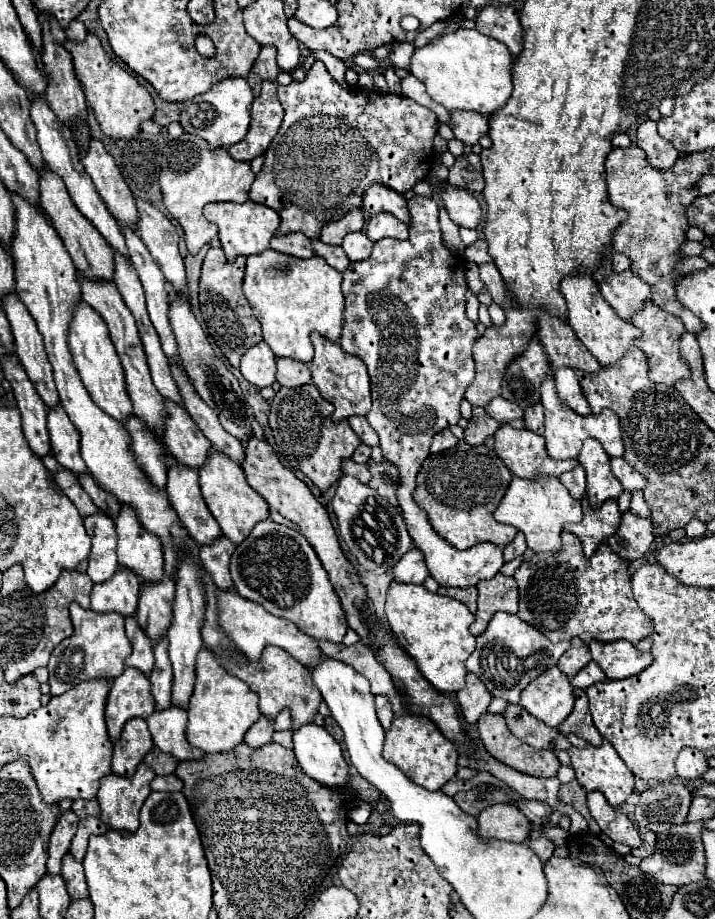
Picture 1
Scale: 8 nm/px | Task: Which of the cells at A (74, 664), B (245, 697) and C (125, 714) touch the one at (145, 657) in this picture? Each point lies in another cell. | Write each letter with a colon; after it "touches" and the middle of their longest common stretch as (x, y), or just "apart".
A: touches (129, 643)
B: apart
C: touches (137, 669)

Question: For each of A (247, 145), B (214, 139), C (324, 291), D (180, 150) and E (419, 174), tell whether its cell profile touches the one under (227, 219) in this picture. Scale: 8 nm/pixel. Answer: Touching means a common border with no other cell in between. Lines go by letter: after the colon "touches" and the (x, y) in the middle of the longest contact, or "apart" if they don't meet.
A: apart
B: apart
C: touches (257, 253)
D: touches (218, 201)
E: touches (271, 209)

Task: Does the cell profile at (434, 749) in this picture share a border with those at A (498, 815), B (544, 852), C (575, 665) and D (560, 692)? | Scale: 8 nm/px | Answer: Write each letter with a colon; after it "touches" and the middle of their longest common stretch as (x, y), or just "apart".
A: apart
B: apart
C: apart
D: apart

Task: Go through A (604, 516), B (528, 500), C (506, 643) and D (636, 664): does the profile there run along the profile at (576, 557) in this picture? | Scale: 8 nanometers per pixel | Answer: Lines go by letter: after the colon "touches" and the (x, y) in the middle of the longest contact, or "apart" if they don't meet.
A: touches (582, 545)
B: touches (552, 551)
C: touches (540, 631)
D: touches (613, 641)

